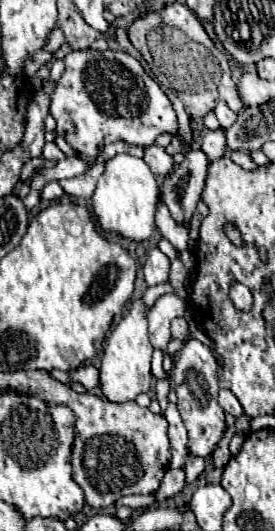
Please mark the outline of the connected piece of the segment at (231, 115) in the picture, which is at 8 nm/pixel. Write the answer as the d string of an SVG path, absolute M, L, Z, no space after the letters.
M218 102L218 106L216 106L216 118L220 120L220 126L224 128L224 130L228 130L234 122L236 122L236 118L238 118L238 114L236 112L232 112L224 102Z

